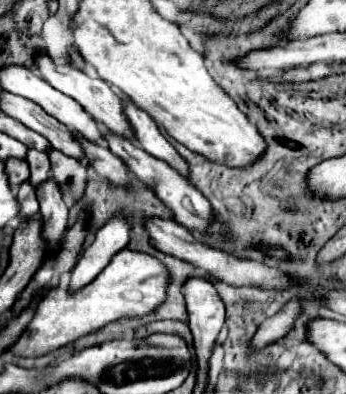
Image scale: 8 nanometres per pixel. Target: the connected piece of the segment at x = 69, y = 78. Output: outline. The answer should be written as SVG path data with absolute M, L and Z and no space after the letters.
M40 51L34 55L34 67L40 71L44 81L48 81L54 89L62 91L64 95L76 99L84 107L84 111L88 115L92 115L98 123L110 127L110 131L114 131L118 135L126 135L126 139L134 139L134 135L130 135L130 131L126 127L126 117L122 115L122 99L118 99L118 95L114 93L114 89L106 81L92 79L86 73L82 73L80 69L76 69L74 65L68 65L68 63L66 65L56 65L50 55L40 53Z

